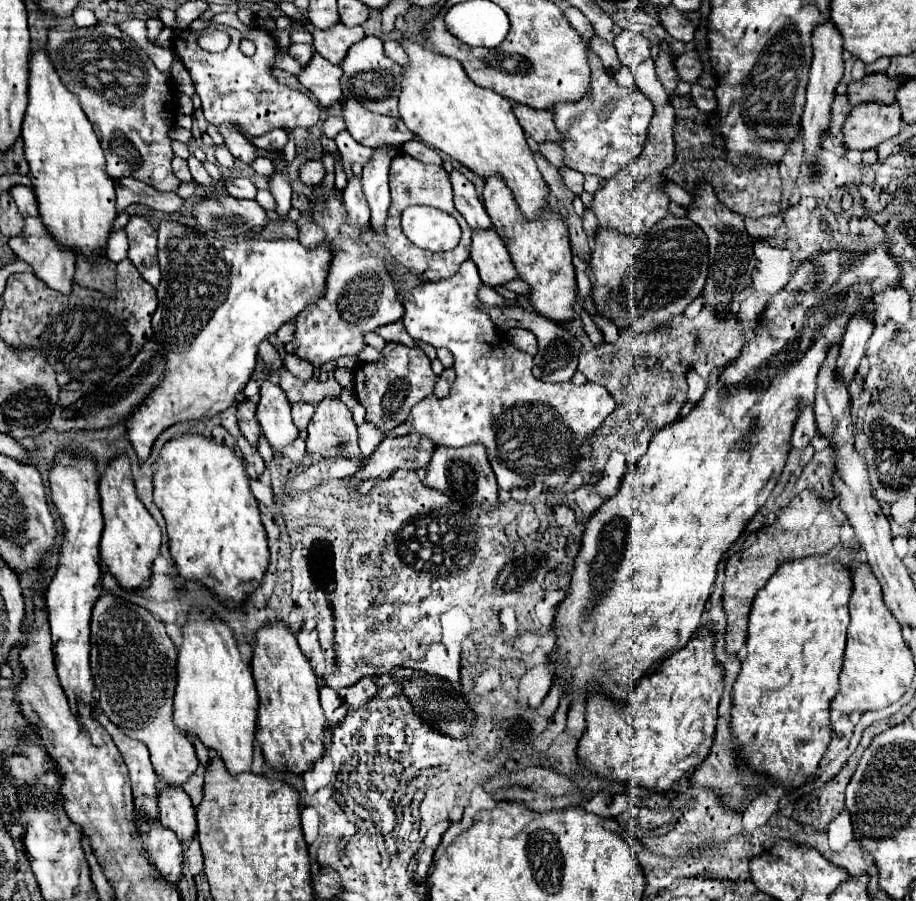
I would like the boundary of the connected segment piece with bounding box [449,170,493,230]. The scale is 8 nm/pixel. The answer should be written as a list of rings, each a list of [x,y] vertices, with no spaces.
[[[451,172],[451,184],[453,184],[453,196],[455,196],[455,208],[457,212],[467,220],[467,224],[473,230],[491,230],[491,218],[485,212],[475,186],[459,172]]]

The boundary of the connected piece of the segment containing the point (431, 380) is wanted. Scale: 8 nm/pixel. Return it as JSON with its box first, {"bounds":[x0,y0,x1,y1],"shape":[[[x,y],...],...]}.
{"bounds":[355,342,437,432],"shape":[[[389,342],[383,352],[383,360],[377,364],[361,364],[355,368],[355,394],[359,404],[367,410],[365,420],[377,426],[381,432],[389,432],[403,424],[411,408],[433,394],[437,376],[431,370],[431,360],[421,348],[407,348],[403,344]]]}

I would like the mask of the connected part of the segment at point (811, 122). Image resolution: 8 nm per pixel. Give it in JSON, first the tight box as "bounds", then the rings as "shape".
{"bounds":[801,20,843,160],"shape":[[[825,20],[825,24],[819,24],[819,28],[813,30],[813,62],[809,70],[809,82],[807,82],[807,102],[805,102],[805,110],[801,116],[807,160],[813,160],[817,156],[817,150],[821,148],[821,132],[829,128],[829,108],[833,102],[835,86],[841,80],[841,76],[843,76],[841,32],[837,32],[837,26],[833,24],[833,20]]]}

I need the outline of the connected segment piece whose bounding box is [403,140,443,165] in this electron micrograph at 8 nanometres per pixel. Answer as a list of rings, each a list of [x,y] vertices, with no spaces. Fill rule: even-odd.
[[[419,140],[405,142],[405,144],[403,144],[403,152],[407,152],[409,156],[413,156],[413,158],[417,158],[417,160],[421,160],[423,163],[434,165],[443,164],[443,160],[439,154],[437,154],[433,148],[429,148],[427,144],[419,142]]]

